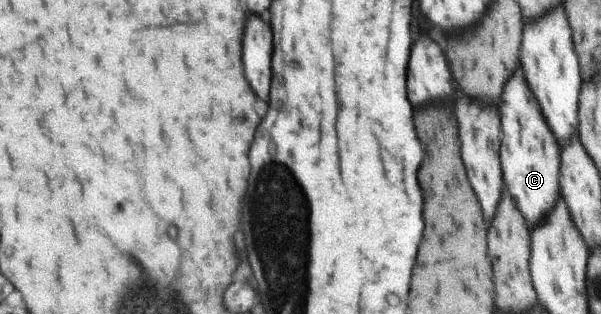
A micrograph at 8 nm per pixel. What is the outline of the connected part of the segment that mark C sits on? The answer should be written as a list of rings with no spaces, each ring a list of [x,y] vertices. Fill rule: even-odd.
[[[517,67],[515,75],[507,81],[507,87],[503,87],[503,99],[497,103],[501,111],[501,166],[505,189],[512,195],[516,208],[527,219],[529,231],[557,202],[558,167],[561,165],[561,151],[557,151],[555,135],[531,93],[526,81],[523,81],[521,67]]]

